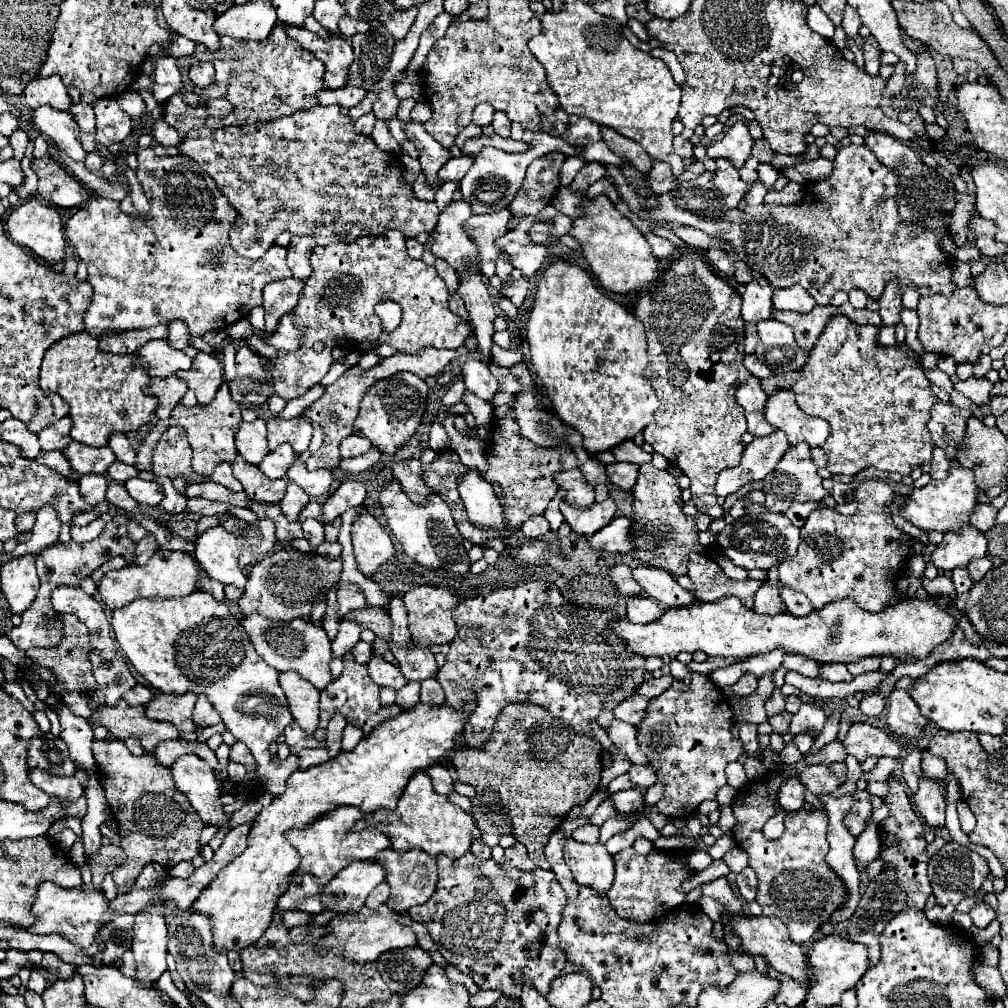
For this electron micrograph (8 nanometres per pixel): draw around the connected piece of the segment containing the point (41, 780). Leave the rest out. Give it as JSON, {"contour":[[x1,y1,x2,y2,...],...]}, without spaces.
{"contour":[[30,768,30,780,34,782,34,786,42,788,48,796,60,800,62,804,78,800,84,794,84,788,80,786,80,782,74,776,60,778,60,776,52,776,38,768]]}

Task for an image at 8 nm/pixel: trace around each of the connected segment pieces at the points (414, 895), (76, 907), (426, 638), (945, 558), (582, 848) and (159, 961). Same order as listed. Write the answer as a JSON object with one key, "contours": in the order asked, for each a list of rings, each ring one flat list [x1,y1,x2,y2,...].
{"contours":[[[388,848,384,852,378,852,376,860,386,868,386,882,390,884,390,898,388,906,396,912,406,912,410,906,424,904,428,898,436,892,436,858,428,856,428,852,420,852,418,848,412,848,408,852,396,852,394,848]],[[44,882,38,886,38,898,32,904,32,912,38,916,38,922,28,928,34,934,62,934,86,950,98,936,98,930,104,926,102,916,110,914,110,902,104,890,94,886,80,888,60,888,54,882]],[[414,586,404,594,402,600,408,610,408,630,414,646,428,648,432,644,448,644,456,638,456,622,452,614,458,608,460,600,450,590,442,586]],[[964,524,960,532,946,532,942,544,932,552,932,562,940,570,966,568,970,560,986,556,986,538,976,528]],[[568,838,564,846,564,858,578,884,588,884,602,896,608,894,616,868,614,856,602,844,580,844]],[[152,906,148,912,138,912,134,920,132,952,138,968,138,982,152,986,166,970,168,956,168,924,164,906]]]}

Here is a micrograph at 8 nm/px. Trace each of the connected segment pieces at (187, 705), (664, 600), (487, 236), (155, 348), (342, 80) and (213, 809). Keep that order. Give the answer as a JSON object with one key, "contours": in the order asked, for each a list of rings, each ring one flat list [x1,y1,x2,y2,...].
{"contours":[[[156,694,154,700,146,704,146,714,152,720,166,720,172,722,180,732,200,732,192,720,192,710,196,704,198,694]],[[636,566,634,578,640,582,644,592,654,598,662,608,682,608,694,604,694,598,688,590,684,590,666,570]],[[504,208,492,214,472,216,464,224,464,228,468,230,468,236,478,244,480,272,486,278,494,276,494,264,496,264,496,258,500,256,500,250,496,248,496,238,508,232,508,220,510,220,510,212,508,208]],[[152,340,150,344,144,344,136,356,144,358,144,366,150,370,152,376,170,376,178,370,188,370,192,366,192,358,186,356,182,350,172,348,166,340]],[[286,26,286,32,304,50,312,52,326,66,324,72,326,88,342,88,346,84,346,74,352,64,352,46,348,40,344,40,342,36,322,40,318,34,296,26]],[[182,756,172,766,174,782,180,792,184,792,190,804,196,808,204,824,212,824,218,828,226,828,230,824,230,816,224,812,222,790,216,774,204,760,198,756]]]}

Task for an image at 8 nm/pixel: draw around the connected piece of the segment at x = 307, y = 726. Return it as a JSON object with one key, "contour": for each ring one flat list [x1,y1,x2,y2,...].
{"contour":[[282,672,280,674,280,686,288,698,290,712,298,726,306,730,308,734,316,732,318,728,318,698,320,692,304,678,300,678,296,672]]}

